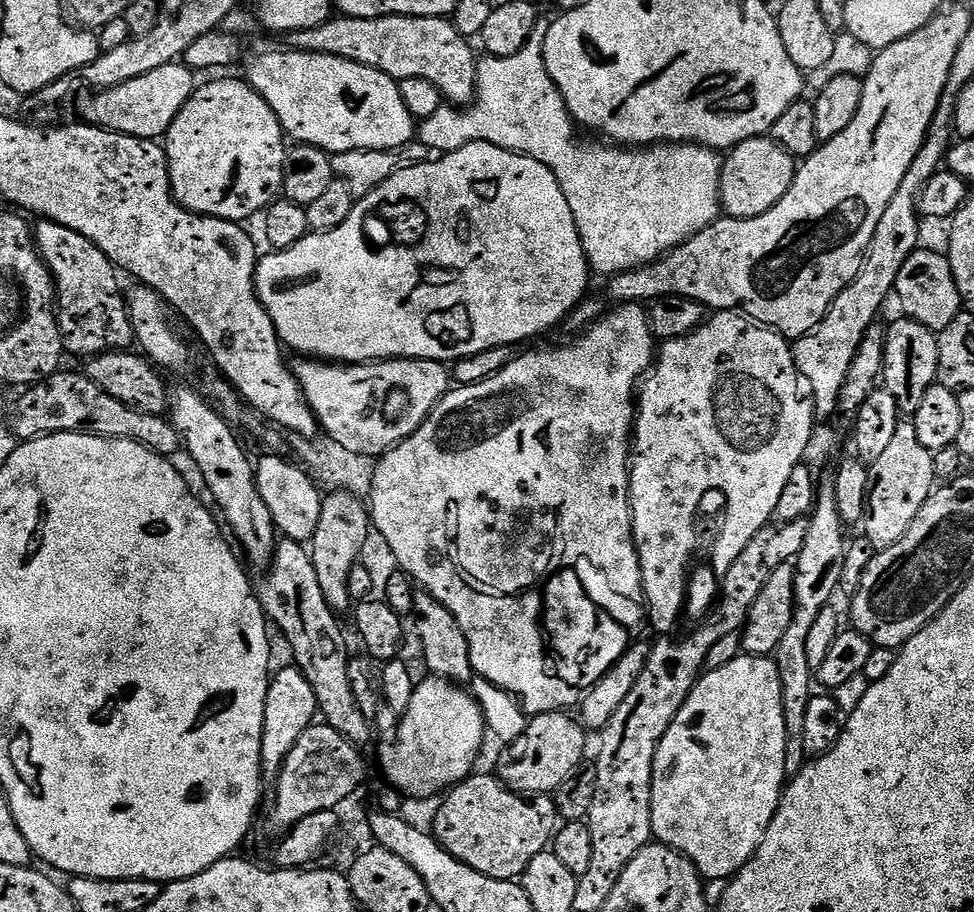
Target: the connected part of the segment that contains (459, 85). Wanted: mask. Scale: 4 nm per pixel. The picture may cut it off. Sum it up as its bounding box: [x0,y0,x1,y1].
[290,14,478,106]

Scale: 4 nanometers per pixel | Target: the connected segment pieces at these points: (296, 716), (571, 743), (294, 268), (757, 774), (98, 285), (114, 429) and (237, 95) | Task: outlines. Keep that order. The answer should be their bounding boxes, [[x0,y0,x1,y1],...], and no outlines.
[[260,666,318,782],[495,711,586,794],[256,141,590,364],[652,654,786,881],[34,219,134,358],[10,371,182,458],[162,80,286,222]]

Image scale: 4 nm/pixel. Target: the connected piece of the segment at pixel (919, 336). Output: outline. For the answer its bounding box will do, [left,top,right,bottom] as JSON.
[882,318,939,414]

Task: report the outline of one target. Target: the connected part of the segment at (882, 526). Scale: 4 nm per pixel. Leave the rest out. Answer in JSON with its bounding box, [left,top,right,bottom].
[862,422,937,549]

